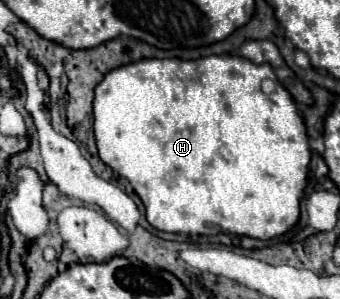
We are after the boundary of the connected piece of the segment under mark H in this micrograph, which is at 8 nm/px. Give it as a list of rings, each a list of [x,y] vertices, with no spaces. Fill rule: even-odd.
[[[210,55],[202,59],[142,59],[130,65],[122,65],[118,69],[108,71],[108,75],[94,89],[94,135],[100,159],[110,165],[120,177],[126,177],[138,197],[144,203],[146,219],[158,231],[168,233],[186,233],[186,235],[216,235],[216,233],[234,233],[248,235],[256,239],[272,239],[286,233],[296,225],[300,217],[300,199],[306,187],[310,149],[306,139],[306,127],[298,109],[292,101],[292,95],[276,83],[276,89],[266,95],[260,89],[264,79],[274,79],[272,67],[268,63],[256,65],[238,55]]]

